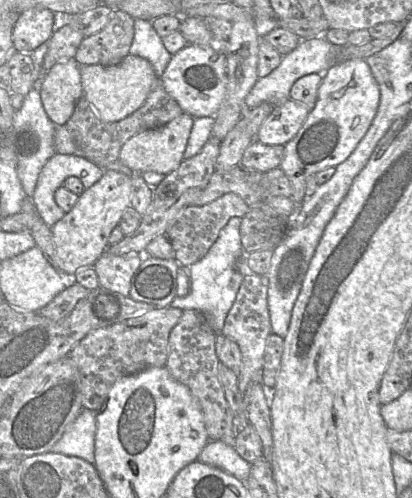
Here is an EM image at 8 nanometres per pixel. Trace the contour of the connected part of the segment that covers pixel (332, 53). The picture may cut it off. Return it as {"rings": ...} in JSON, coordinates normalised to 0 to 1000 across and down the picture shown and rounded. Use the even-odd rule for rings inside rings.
{"rings":[[[786,74],[731,78],[731,84],[706,104],[684,112],[680,129],[648,153],[629,157],[600,189],[592,209],[612,219],[648,205],[665,215],[699,201],[709,171],[728,155],[755,147],[786,147],[820,122],[820,100],[830,90],[808,90]]]}

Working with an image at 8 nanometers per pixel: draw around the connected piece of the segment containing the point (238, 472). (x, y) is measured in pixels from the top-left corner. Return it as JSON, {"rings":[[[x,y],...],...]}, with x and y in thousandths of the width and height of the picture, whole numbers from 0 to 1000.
{"rings":[[[539,884],[507,886],[478,924],[527,938],[590,968],[602,962],[612,940],[612,934],[592,924],[568,898]]]}

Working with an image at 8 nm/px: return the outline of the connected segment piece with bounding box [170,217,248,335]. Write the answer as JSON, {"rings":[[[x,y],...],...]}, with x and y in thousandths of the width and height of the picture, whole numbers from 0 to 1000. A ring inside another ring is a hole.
{"rings":[[[563,436],[553,444],[502,510],[456,536],[459,588],[447,596],[427,594],[413,610],[417,618],[485,624],[524,673],[539,669],[551,633],[573,600],[590,556],[602,546],[597,542],[597,508],[585,490],[583,452],[585,438]]]}

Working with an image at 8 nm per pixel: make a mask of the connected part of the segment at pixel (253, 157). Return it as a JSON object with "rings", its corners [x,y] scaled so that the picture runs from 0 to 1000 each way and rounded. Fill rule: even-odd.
{"rings":[[[624,279],[595,299],[583,331],[607,341],[648,345],[680,333],[687,317],[687,291],[648,291]]]}

